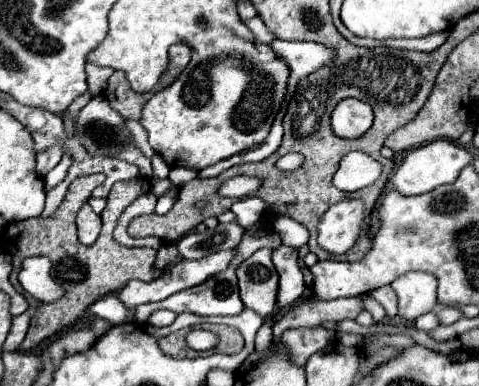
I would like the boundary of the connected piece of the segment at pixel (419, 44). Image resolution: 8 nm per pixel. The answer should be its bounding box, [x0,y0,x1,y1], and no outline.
[390,32,448,52]

